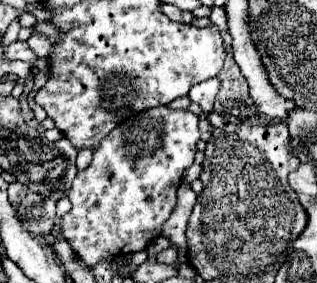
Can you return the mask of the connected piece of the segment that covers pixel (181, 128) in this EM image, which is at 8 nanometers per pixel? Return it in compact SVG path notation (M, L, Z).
M158 105L118 123L92 151L92 163L76 173L68 191L72 211L62 217L62 233L66 241L88 267L120 253L144 251L148 243L162 235L162 225L168 221L178 203L176 189L182 183L182 175L194 163L196 143L200 141L198 123L200 119L188 109Z

